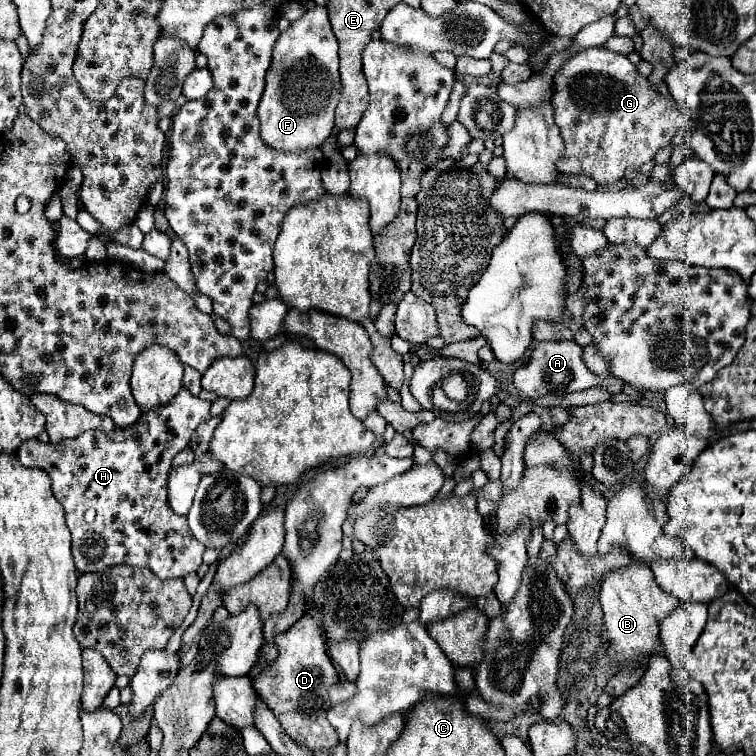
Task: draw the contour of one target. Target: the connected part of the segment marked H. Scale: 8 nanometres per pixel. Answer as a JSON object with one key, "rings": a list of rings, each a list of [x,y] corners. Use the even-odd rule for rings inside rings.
{"rings":[[[180,390],[168,404],[160,406],[160,408],[152,408],[152,410],[146,410],[142,412],[142,416],[130,426],[130,428],[114,428],[112,434],[102,434],[102,430],[88,430],[76,438],[66,438],[64,442],[58,442],[58,444],[50,444],[50,442],[38,442],[38,440],[28,440],[28,442],[22,442],[22,446],[18,448],[16,456],[18,460],[24,464],[24,466],[30,466],[30,468],[42,468],[46,470],[50,476],[52,476],[52,492],[54,496],[62,502],[64,510],[66,510],[66,524],[72,532],[72,556],[74,556],[74,562],[76,562],[76,570],[80,574],[84,572],[98,572],[98,570],[104,570],[104,568],[112,568],[112,566],[118,566],[118,564],[128,564],[128,566],[148,566],[158,578],[162,580],[172,580],[172,578],[184,578],[186,574],[190,572],[196,572],[202,564],[202,554],[204,554],[204,546],[190,534],[190,528],[188,528],[188,522],[184,516],[176,516],[170,506],[168,506],[168,500],[166,500],[166,482],[168,482],[168,474],[170,474],[170,462],[172,458],[184,450],[188,444],[190,444],[190,438],[194,434],[194,430],[198,428],[200,422],[206,422],[210,420],[210,402],[206,400],[200,400],[198,396],[190,394],[188,390]]]}

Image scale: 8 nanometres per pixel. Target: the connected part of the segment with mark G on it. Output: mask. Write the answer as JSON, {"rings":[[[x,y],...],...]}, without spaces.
{"rings":[[[604,46],[578,52],[554,74],[552,104],[556,108],[556,126],[560,128],[564,140],[564,154],[556,164],[558,170],[592,176],[603,188],[623,179],[624,172],[630,166],[650,162],[660,148],[672,142],[678,128],[686,124],[686,118],[680,114],[680,108],[672,96],[662,96],[652,90],[648,78],[638,74],[636,66],[626,56],[610,52]]]}

